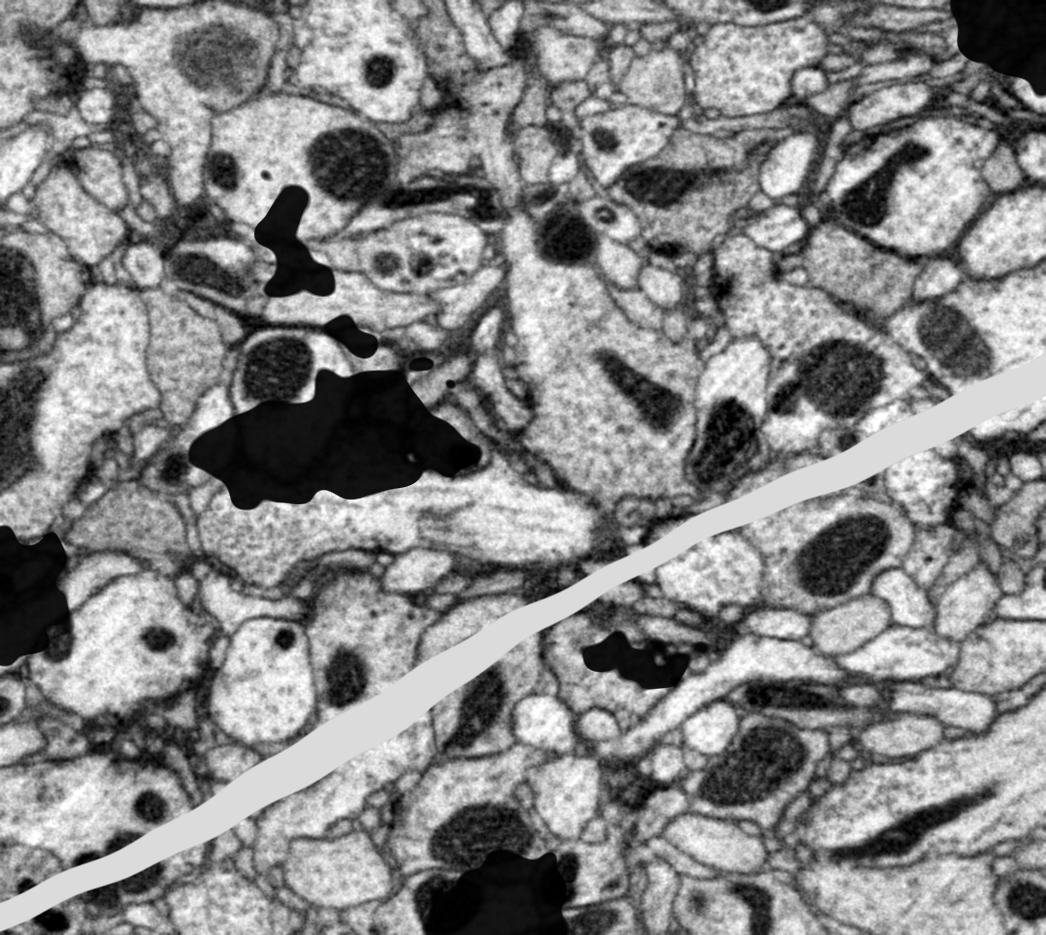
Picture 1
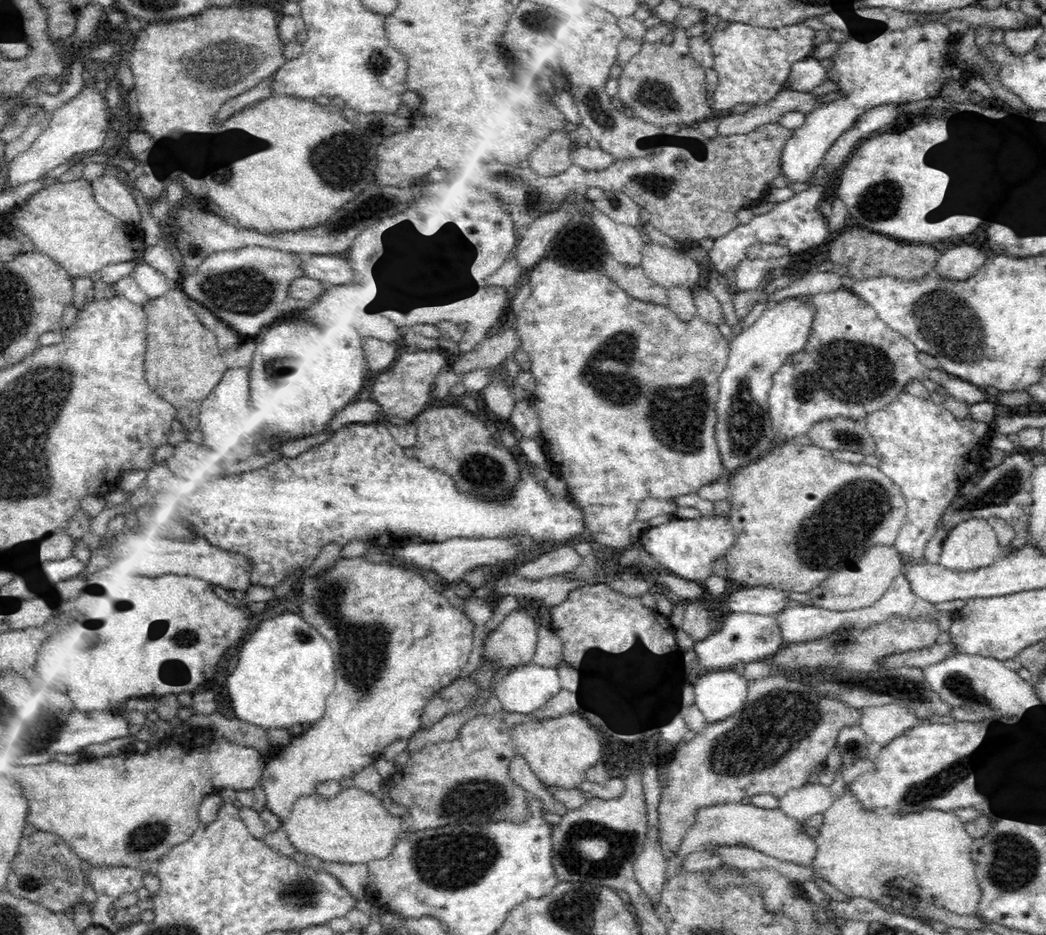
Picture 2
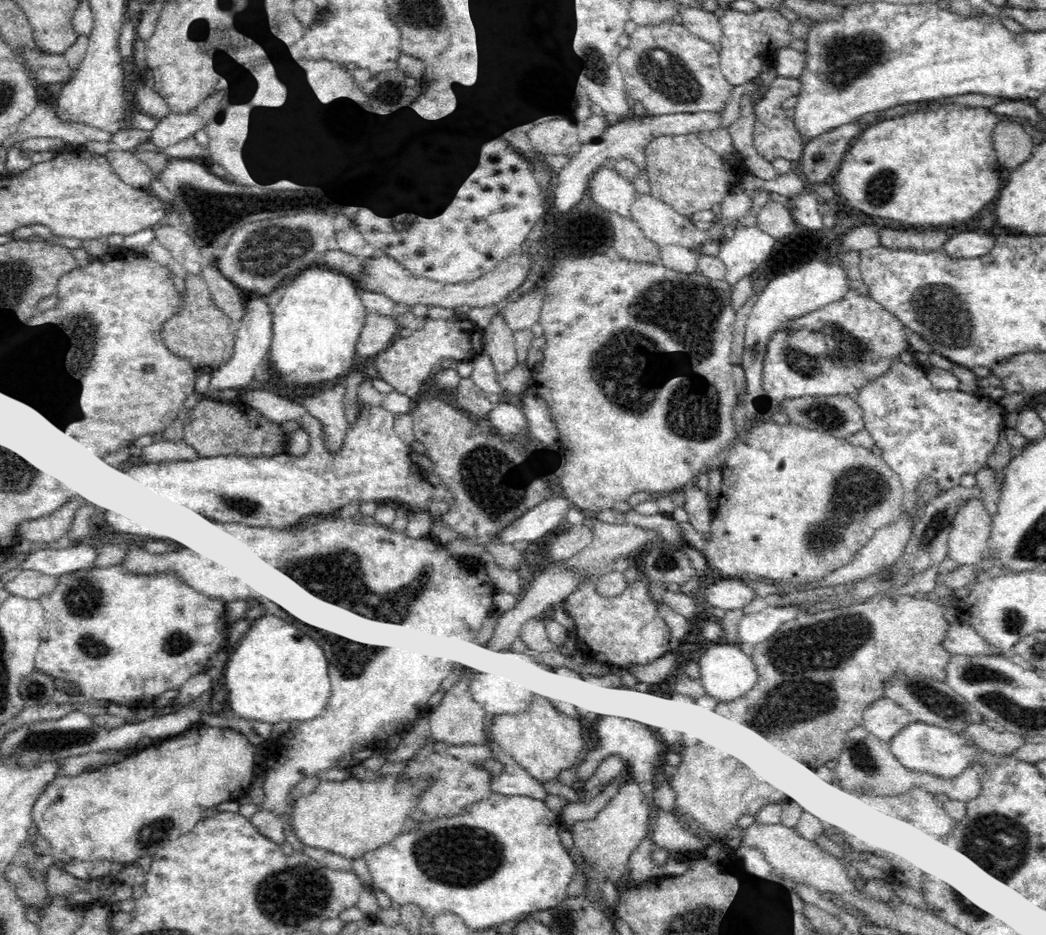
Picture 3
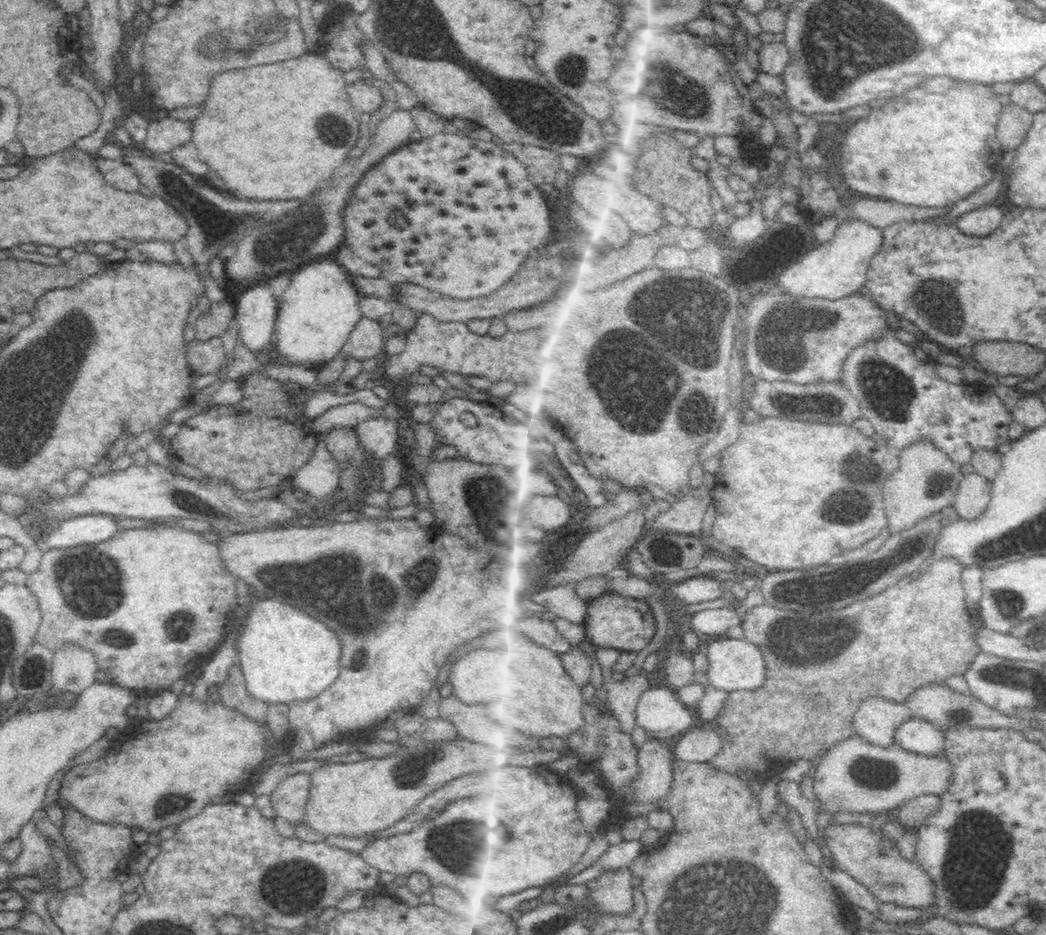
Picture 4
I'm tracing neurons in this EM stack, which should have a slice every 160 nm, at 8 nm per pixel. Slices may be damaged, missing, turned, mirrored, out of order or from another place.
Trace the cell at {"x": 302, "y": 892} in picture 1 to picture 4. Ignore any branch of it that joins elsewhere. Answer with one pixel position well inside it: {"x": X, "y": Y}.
{"x": 360, "y": 798}

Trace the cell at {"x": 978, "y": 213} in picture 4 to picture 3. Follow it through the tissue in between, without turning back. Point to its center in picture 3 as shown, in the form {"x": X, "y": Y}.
{"x": 965, "y": 243}

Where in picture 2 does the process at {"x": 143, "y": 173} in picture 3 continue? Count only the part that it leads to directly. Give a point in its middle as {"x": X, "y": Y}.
{"x": 111, "y": 193}

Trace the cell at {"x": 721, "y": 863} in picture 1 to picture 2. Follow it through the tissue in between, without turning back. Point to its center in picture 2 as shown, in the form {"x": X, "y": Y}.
{"x": 772, "y": 832}

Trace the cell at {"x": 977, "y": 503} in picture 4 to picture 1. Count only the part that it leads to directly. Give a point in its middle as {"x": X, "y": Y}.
{"x": 969, "y": 601}

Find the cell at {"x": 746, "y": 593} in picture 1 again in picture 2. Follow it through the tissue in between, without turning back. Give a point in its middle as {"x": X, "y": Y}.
{"x": 687, "y": 548}

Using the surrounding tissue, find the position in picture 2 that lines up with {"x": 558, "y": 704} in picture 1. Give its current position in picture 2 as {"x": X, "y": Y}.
{"x": 557, "y": 687}

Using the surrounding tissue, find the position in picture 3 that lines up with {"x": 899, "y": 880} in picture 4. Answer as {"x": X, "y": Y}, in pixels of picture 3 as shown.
{"x": 892, "y": 901}

